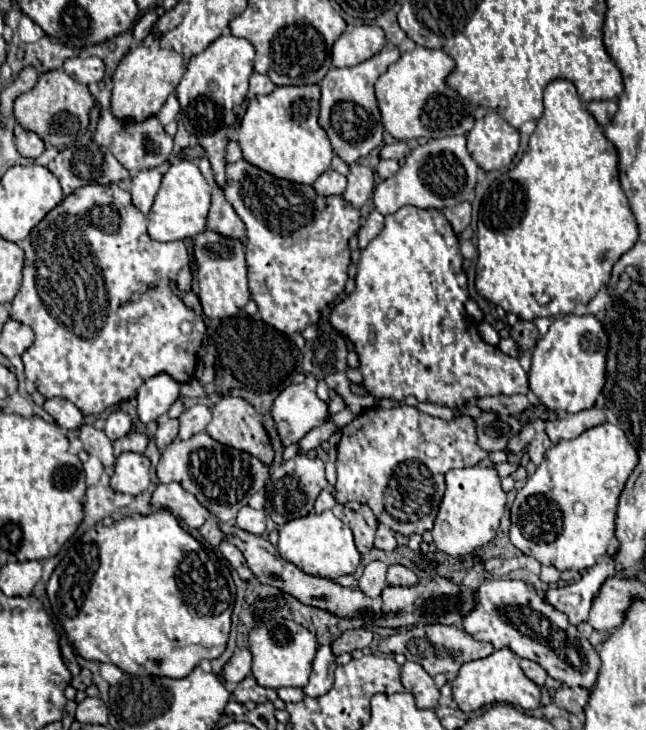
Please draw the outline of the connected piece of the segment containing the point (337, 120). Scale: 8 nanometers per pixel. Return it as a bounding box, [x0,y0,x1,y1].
[319,46,401,164]

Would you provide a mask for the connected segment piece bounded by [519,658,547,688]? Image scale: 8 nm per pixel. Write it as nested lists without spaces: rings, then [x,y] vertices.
[[[523,658],[519,664],[521,664],[521,670],[525,672],[525,676],[527,676],[529,680],[533,680],[539,688],[545,684],[547,672],[545,672],[539,664],[535,664],[535,662],[531,662],[531,660],[525,660],[525,658]]]

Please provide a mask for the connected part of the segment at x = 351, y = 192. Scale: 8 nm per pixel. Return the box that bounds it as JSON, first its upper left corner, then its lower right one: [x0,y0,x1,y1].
[343,164,375,208]

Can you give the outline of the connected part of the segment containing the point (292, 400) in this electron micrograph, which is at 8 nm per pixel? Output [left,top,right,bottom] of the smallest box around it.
[271,376,327,446]

